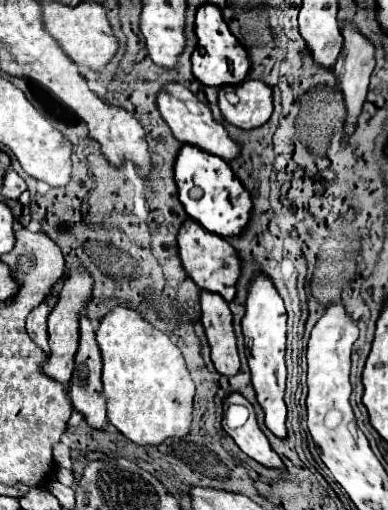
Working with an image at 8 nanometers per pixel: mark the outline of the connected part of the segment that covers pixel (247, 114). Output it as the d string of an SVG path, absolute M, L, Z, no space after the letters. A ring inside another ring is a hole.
M246 79L238 87L220 87L218 105L228 123L242 129L254 129L264 125L272 115L272 89L262 81ZM226 93L236 93L240 97L238 105L232 105Z

